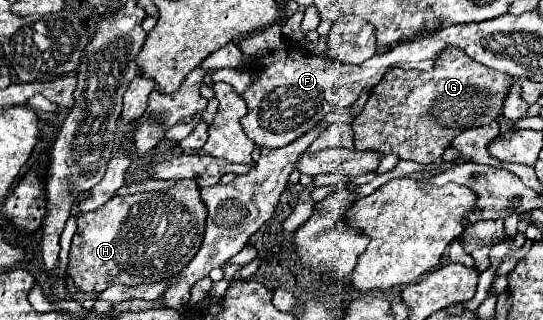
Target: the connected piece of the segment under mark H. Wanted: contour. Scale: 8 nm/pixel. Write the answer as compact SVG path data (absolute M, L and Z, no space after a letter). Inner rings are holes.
M177 181L167 191L147 191L127 197L113 197L103 207L79 213L77 231L73 235L71 253L69 253L69 269L67 275L73 279L75 287L83 293L101 293L101 289L109 285L143 285L157 283L175 277L183 271L183 267L195 257L201 247L205 233L205 217L207 207L201 199L199 185L195 181Z

